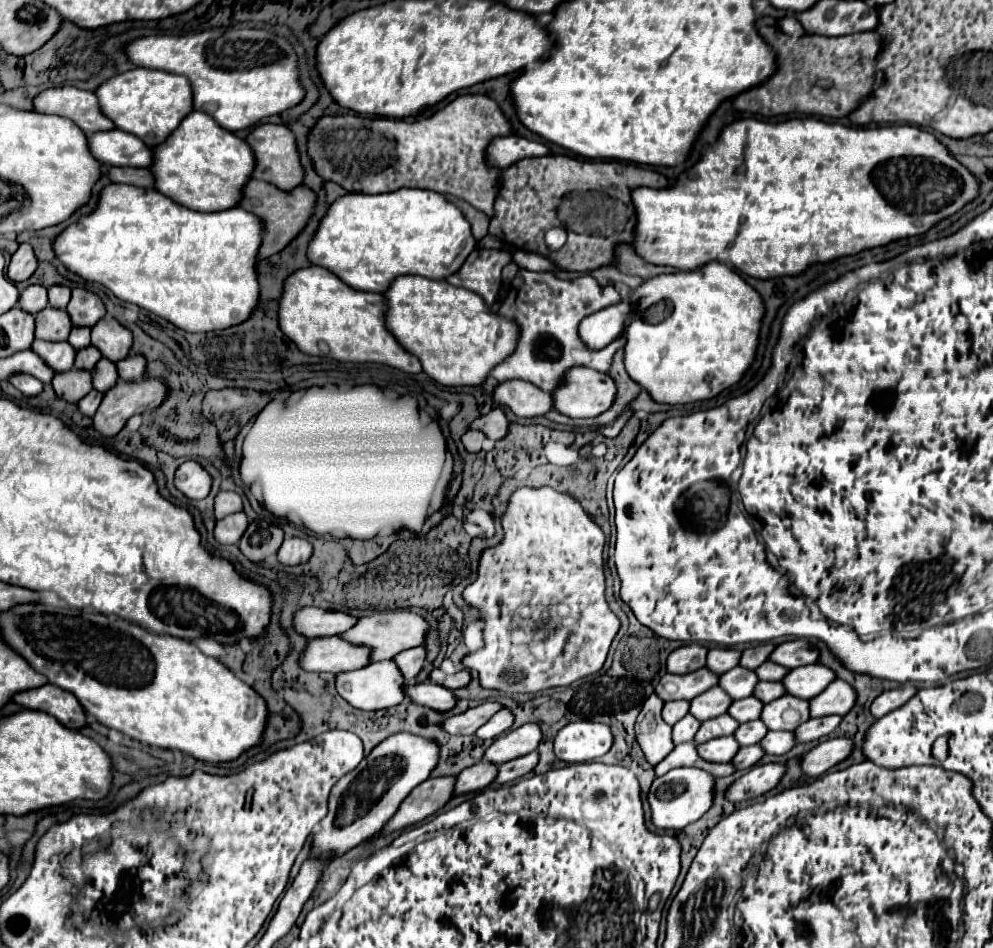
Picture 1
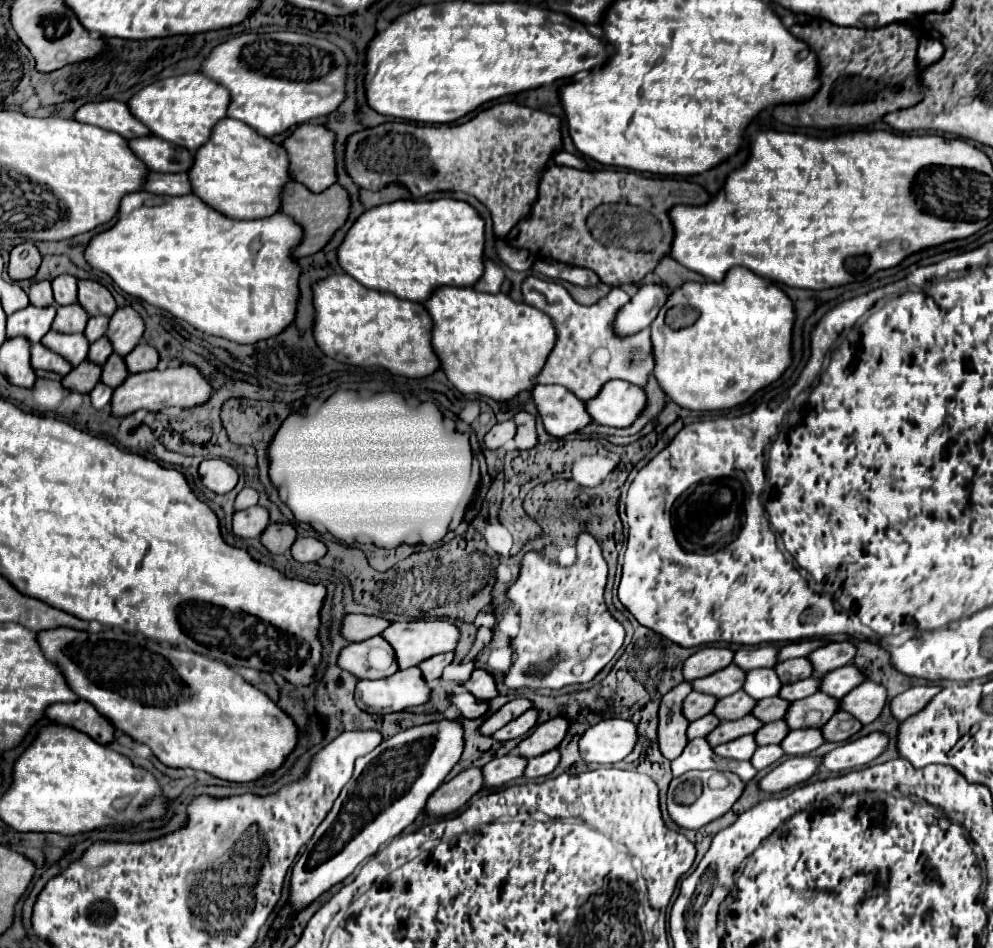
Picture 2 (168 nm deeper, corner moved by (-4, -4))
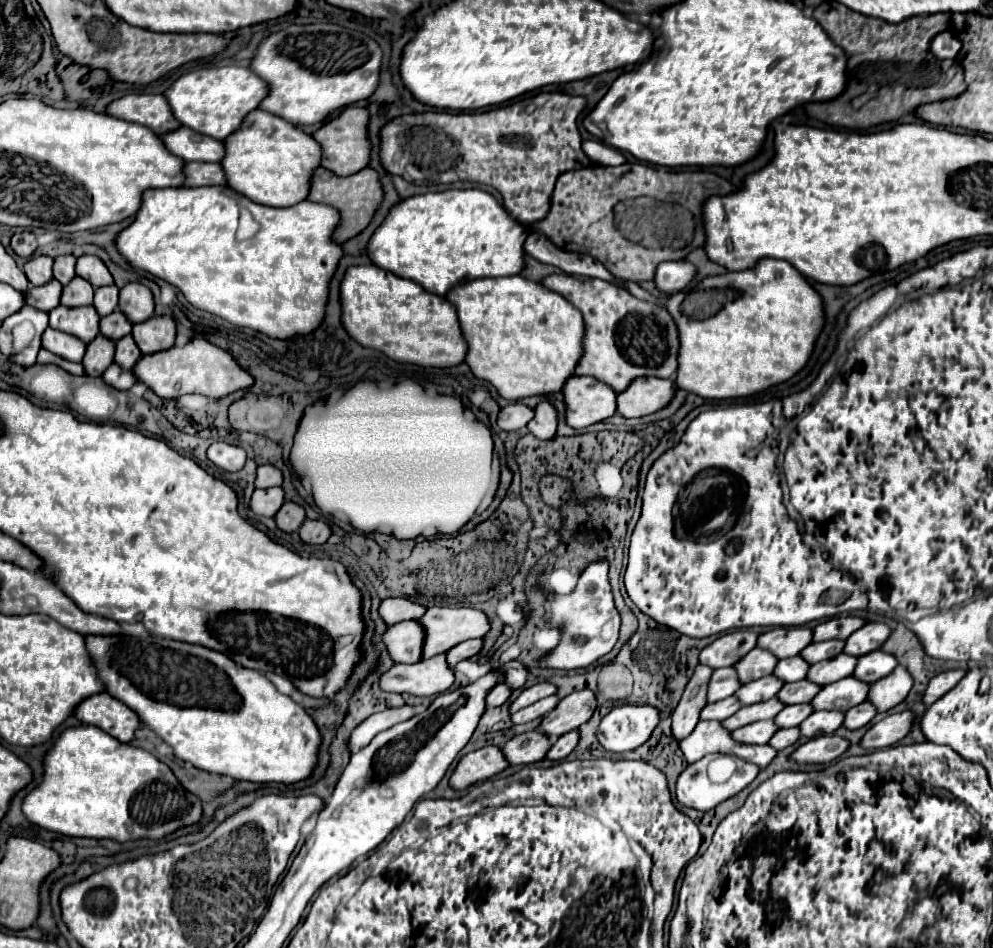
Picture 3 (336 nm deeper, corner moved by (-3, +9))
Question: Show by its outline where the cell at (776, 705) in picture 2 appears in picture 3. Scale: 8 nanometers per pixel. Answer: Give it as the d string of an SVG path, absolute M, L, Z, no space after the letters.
M799 680L799 682L791 682L791 684L783 684L783 688L777 692L779 702L783 704L799 704L799 702L809 702L815 696L815 690L819 686L807 682L807 680Z

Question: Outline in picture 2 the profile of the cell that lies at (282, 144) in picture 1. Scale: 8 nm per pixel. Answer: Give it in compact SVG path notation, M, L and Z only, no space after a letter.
M304 123L304 125L300 125L284 141L284 149L290 155L290 175L292 175L292 179L304 183L314 193L322 193L330 185L334 185L338 181L334 143L336 143L336 133L330 131L326 125L316 125L316 123Z

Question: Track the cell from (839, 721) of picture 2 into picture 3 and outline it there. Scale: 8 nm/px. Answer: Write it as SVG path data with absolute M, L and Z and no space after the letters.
M861 702L861 704L857 704L857 706L853 706L853 708L849 708L849 710L845 712L843 726L845 726L847 730L857 730L857 728L865 726L867 722L871 722L875 714L877 714L875 706L871 706L869 702Z

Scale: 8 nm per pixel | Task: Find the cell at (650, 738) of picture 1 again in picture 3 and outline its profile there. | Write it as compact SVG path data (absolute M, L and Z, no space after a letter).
M697 666L691 680L687 682L677 708L671 714L671 734L677 740L687 738L695 724L699 722L699 710L707 704L705 692L707 692L707 678L711 678L711 668Z

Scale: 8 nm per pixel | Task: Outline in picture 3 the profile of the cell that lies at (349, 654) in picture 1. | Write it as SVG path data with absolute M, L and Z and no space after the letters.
M417 620L391 624L383 634L383 644L393 662L413 664L419 660L419 646L423 646L423 630Z

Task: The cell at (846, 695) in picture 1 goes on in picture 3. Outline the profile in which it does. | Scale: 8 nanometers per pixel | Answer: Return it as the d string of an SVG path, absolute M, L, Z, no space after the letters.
M897 666L891 674L887 674L887 676L869 684L867 700L879 712L887 712L889 708L893 708L893 706L897 706L899 702L905 700L911 686L913 686L911 676L901 666Z

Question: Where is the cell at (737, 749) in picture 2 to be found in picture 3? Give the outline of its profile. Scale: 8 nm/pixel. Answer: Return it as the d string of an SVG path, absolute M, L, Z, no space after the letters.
M765 720L765 722L753 722L753 724L747 724L743 728L737 728L731 732L731 738L735 742L741 742L741 744L767 744L771 734L775 734L775 724L773 720Z

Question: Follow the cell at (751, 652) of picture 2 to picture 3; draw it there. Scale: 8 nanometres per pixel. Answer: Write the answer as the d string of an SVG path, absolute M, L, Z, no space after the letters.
M773 628L757 638L757 648L769 650L777 658L797 656L803 646L811 644L811 628Z

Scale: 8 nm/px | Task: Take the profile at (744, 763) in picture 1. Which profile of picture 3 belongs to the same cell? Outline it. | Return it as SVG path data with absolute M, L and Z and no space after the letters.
M787 728L787 730L777 730L773 734L773 738L769 740L769 746L773 746L775 750L783 750L791 744L795 744L799 740L799 728Z

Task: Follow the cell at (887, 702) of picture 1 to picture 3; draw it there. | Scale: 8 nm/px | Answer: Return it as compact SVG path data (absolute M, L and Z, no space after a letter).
M947 670L947 672L941 672L937 676L933 676L923 692L923 704L925 706L931 706L931 702L935 702L937 698L941 698L947 690L951 690L959 678L963 678L965 670Z

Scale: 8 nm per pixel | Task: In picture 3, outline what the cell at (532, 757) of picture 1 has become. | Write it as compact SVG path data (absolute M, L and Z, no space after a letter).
M577 730L567 732L567 734L559 736L559 738L553 742L553 746L551 746L549 752L545 754L545 758L547 758L547 760L563 760L563 758L567 758L567 756L571 754L571 750L577 746L577 742L579 742L579 732L577 732Z

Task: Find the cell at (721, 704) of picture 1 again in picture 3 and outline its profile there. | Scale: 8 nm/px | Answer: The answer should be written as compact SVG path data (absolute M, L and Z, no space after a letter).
M765 676L765 678L759 678L759 680L753 680L753 682L743 684L743 686L735 692L735 698L737 698L741 704L765 702L765 700L775 698L775 694L779 692L779 686L783 686L783 684L781 684L777 678Z

